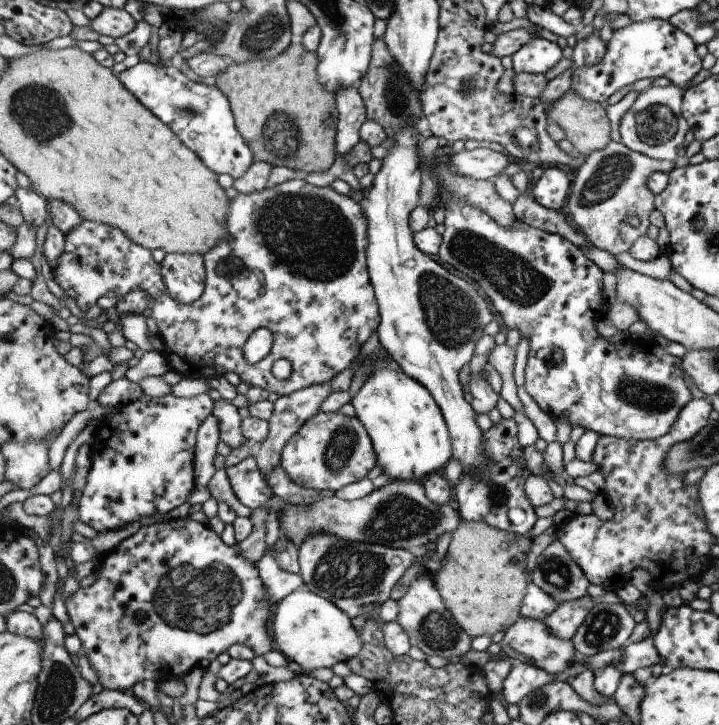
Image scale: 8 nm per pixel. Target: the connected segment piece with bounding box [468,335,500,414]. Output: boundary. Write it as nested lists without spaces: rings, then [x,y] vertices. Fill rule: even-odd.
[[[486,335],[477,347],[475,358],[471,362],[472,379],[468,385],[473,395],[471,402],[480,414],[488,414],[494,408],[497,408],[500,402],[500,393],[492,386],[486,378],[484,378],[484,370],[488,366],[488,355],[492,354],[498,344],[496,344],[495,336]]]

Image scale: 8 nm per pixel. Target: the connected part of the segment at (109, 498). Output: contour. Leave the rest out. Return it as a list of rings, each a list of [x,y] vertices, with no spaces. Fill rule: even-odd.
[[[170,393],[164,397],[144,395],[126,406],[120,406],[116,416],[103,421],[107,438],[102,442],[102,450],[94,455],[88,486],[78,506],[80,519],[98,532],[110,532],[142,518],[170,514],[178,506],[190,502],[198,485],[195,460],[200,445],[199,430],[202,423],[214,414],[215,403],[208,393],[191,398],[176,397]]]

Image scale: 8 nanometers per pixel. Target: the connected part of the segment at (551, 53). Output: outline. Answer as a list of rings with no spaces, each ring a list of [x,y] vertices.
[[[536,37],[513,56],[514,69],[520,74],[546,74],[563,58],[564,49],[560,44]]]

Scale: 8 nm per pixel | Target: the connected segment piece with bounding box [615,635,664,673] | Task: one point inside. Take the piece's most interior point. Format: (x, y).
(643, 653)

